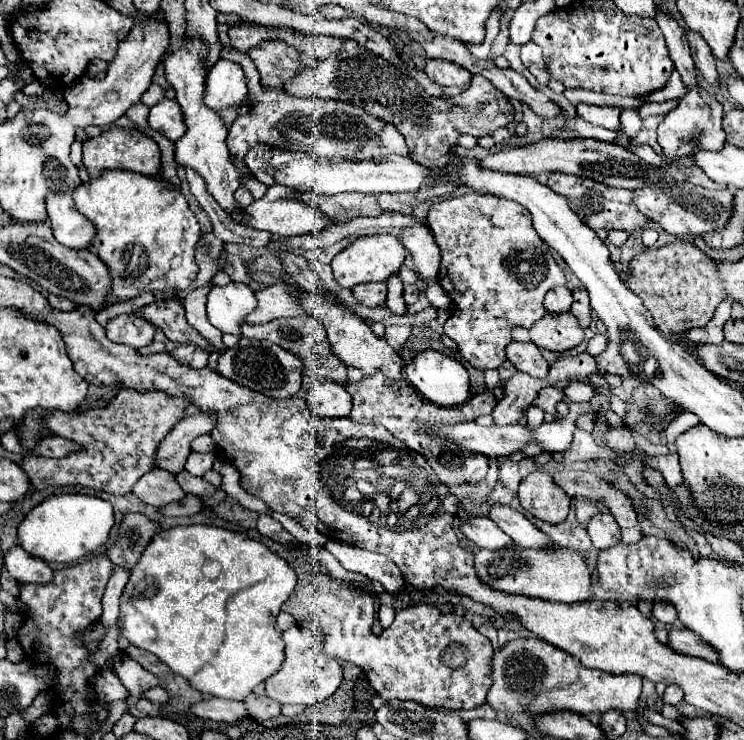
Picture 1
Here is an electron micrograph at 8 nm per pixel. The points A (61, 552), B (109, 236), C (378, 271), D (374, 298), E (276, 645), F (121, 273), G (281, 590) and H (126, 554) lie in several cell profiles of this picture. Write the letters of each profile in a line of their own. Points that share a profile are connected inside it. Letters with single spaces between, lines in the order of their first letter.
A
B F
C
D
E G
H

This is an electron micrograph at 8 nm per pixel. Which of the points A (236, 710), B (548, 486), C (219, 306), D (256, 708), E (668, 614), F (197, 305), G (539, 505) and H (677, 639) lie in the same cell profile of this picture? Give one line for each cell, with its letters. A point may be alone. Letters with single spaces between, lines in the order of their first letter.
A
B G
C
D
E
F
H

